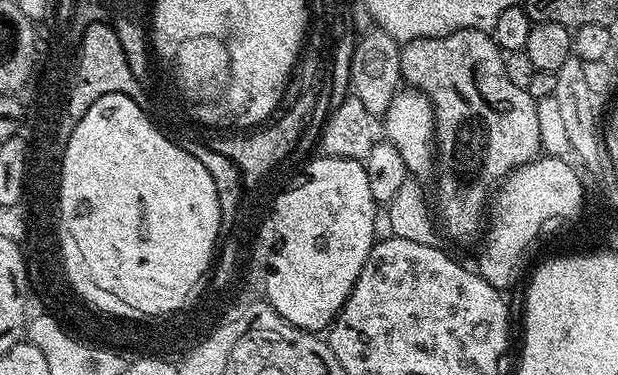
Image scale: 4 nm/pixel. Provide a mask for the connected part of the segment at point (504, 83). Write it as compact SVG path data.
M460 29L442 37L420 37L404 42L401 50L401 81L410 90L425 94L433 107L437 173L435 213L437 217L441 216L441 225L451 240L469 245L480 239L481 232L482 237L486 232L491 198L514 170L509 166L509 161L517 166L517 141L521 141L521 129L533 129L533 111L538 102L530 90L515 87L515 83L507 79L503 51L492 36L482 29Z

